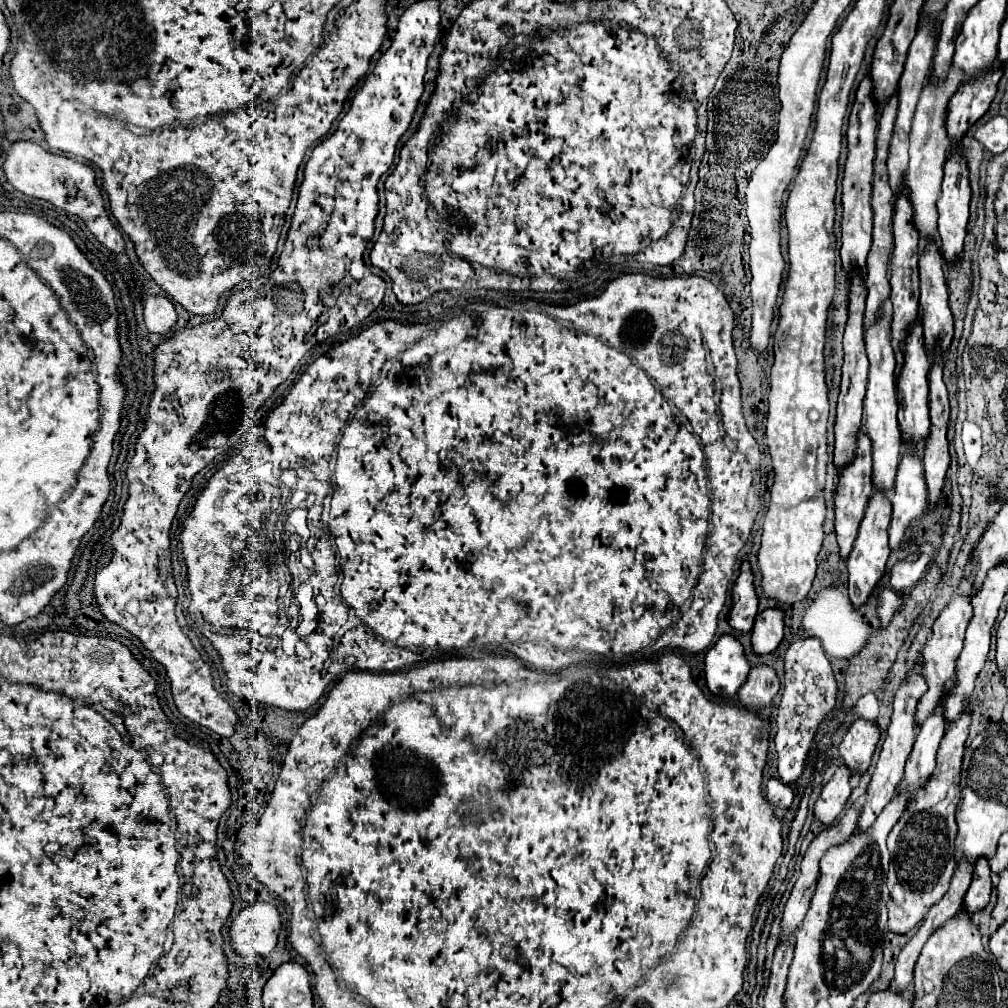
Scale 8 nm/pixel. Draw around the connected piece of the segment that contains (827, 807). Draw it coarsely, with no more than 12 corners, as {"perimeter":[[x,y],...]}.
{"perimeter":[[838,765],[824,785],[814,817],[824,825],[844,809],[850,797],[850,769]]}

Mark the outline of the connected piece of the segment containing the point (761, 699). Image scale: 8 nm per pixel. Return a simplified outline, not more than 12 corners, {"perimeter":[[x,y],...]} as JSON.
{"perimeter":[[770,665],[750,669],[738,699],[748,707],[770,705],[780,689]]}

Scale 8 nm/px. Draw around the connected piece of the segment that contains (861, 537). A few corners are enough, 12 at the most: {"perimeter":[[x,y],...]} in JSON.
{"perimeter":[[870,495],[850,555],[850,601],[860,607],[884,575],[892,503]]}

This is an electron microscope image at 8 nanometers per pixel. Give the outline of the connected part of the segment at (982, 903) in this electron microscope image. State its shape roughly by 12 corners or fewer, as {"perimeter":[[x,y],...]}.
{"perimeter":[[988,859],[974,863],[974,879],[966,891],[964,909],[976,913],[990,899],[992,879]]}

